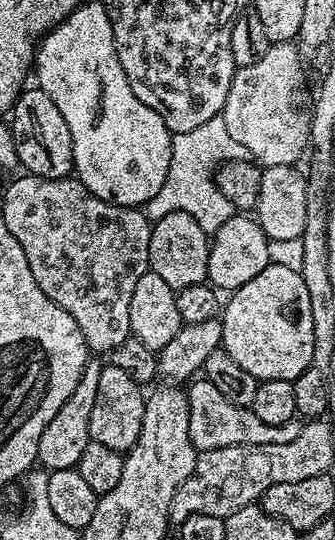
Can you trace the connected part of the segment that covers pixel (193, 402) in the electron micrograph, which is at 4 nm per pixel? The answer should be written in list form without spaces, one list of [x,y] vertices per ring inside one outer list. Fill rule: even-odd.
[[[195,379],[186,386],[189,403],[189,439],[196,450],[216,449],[217,447],[233,447],[234,445],[276,445],[289,443],[289,439],[297,439],[301,425],[298,420],[280,425],[261,423],[257,415],[246,405],[234,405],[213,387],[206,379]]]

